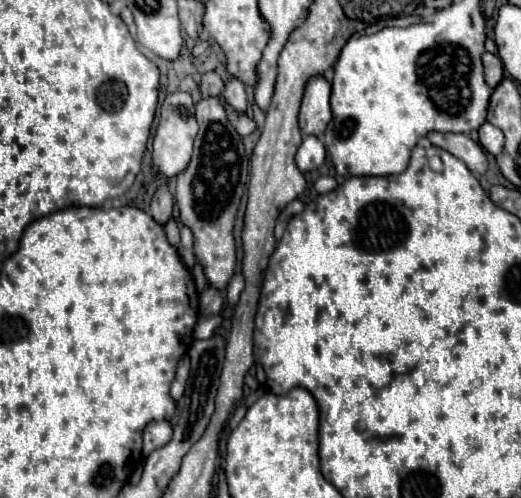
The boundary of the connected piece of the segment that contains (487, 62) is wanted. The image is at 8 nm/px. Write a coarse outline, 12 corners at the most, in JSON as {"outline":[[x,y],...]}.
{"outline":[[484,53],[484,77],[494,89],[504,79],[498,55]]}

